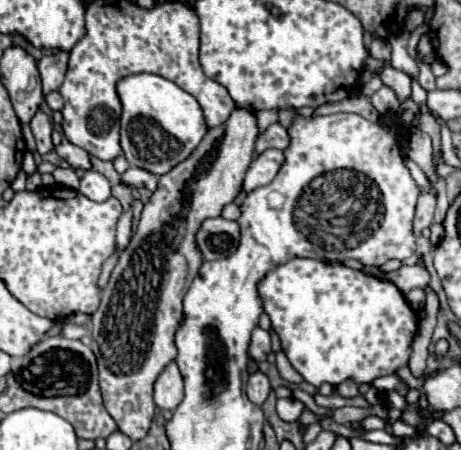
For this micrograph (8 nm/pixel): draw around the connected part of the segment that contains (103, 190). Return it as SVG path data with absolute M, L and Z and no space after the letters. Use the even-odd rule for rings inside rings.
M85 170L85 176L81 178L81 184L79 184L79 192L89 200L103 202L111 196L111 186L103 174L95 170Z

